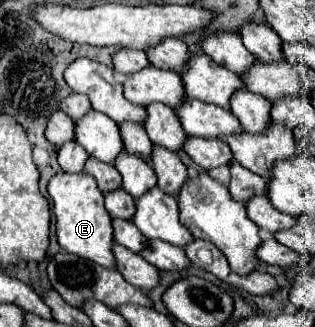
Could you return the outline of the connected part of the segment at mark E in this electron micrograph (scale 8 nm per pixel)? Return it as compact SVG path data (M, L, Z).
M59 172L57 176L51 178L47 192L53 200L53 212L55 212L55 220L57 220L57 240L59 246L65 252L77 254L81 258L87 258L99 266L105 268L115 268L117 260L113 254L113 224L111 224L111 216L105 210L103 204L103 194L97 188L97 182L93 180L93 176L81 172L81 174L67 174L67 172Z

